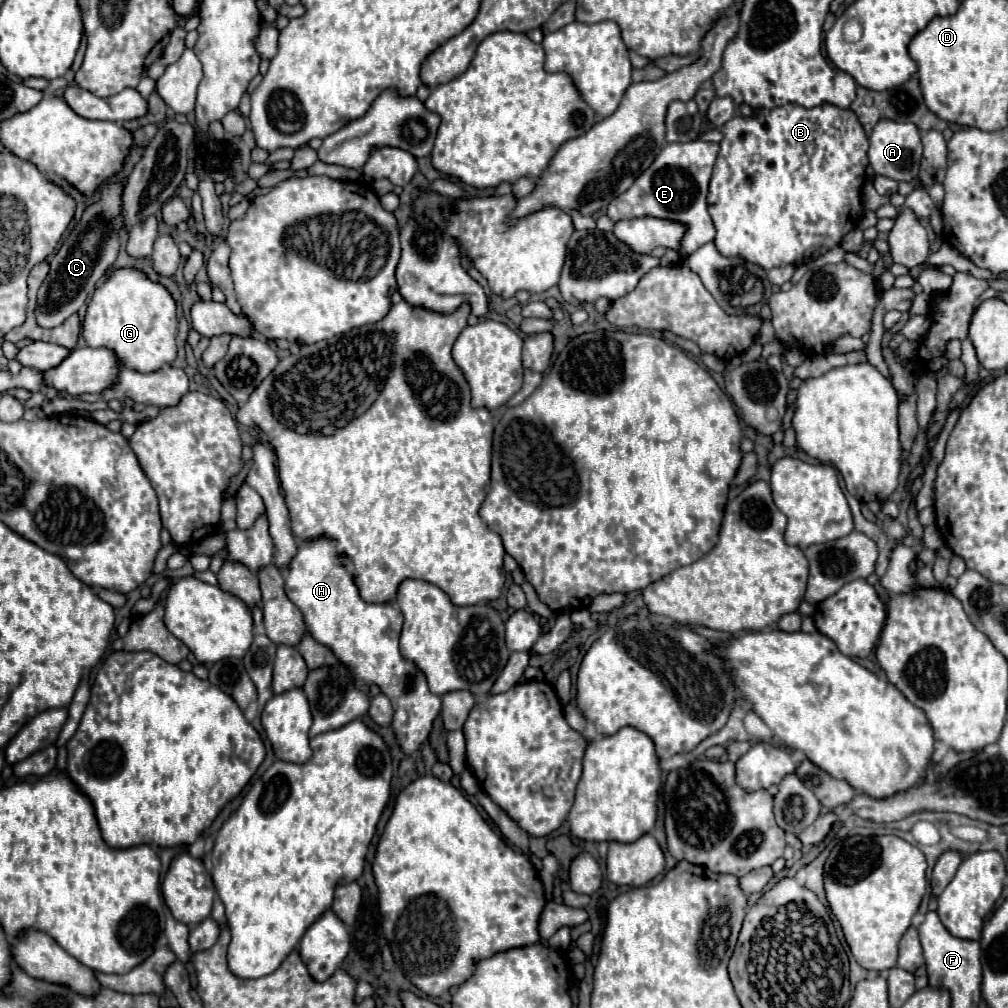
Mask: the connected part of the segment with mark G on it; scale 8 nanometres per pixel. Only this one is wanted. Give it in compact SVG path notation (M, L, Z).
M128 267L112 271L94 291L82 321L82 337L88 347L108 347L118 355L124 367L140 373L156 371L164 363L176 359L176 335L176 301L170 291L164 285L150 281L140 269Z

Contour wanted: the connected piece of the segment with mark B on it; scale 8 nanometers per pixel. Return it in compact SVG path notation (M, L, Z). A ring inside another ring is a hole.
M786 103L786 105L774 107L774 109L758 107L758 109L754 109L754 115L750 115L750 117L744 117L744 115L732 117L728 123L724 123L724 127L720 127L720 133L722 133L722 141L720 141L720 153L718 153L718 161L714 165L712 181L710 181L708 211L710 211L710 217L716 227L714 243L724 257L744 257L746 261L752 261L766 271L772 267L802 265L802 263L810 263L810 261L818 259L832 247L840 245L844 235L856 227L854 209L862 209L862 185L864 185L866 167L868 167L868 157L866 157L868 139L866 139L862 123L858 121L858 117L852 109L842 109L842 107L836 107L830 103L822 103L812 109L806 109L796 103Z

